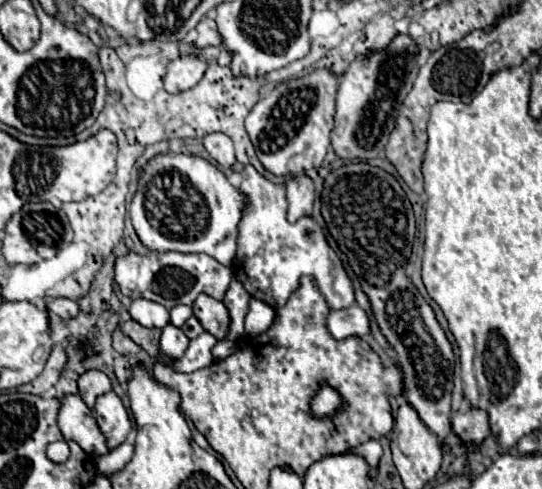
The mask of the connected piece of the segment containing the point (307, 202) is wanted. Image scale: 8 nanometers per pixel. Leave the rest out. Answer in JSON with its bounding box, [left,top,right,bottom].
[287,175,313,221]

